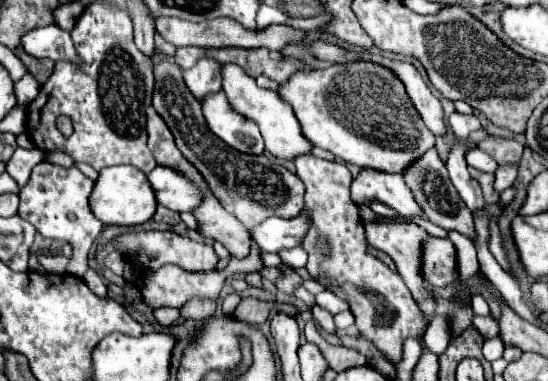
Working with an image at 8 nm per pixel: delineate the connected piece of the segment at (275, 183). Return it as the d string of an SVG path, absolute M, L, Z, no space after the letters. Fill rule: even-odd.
M158 63L154 65L156 89L154 89L154 109L170 127L178 149L182 155L202 173L208 187L220 205L232 213L248 231L258 227L264 219L276 217L294 217L304 207L304 183L296 179L296 173L274 163L266 155L248 155L228 147L222 139L212 135L202 115L202 105L186 89L182 81L182 71L176 63Z

